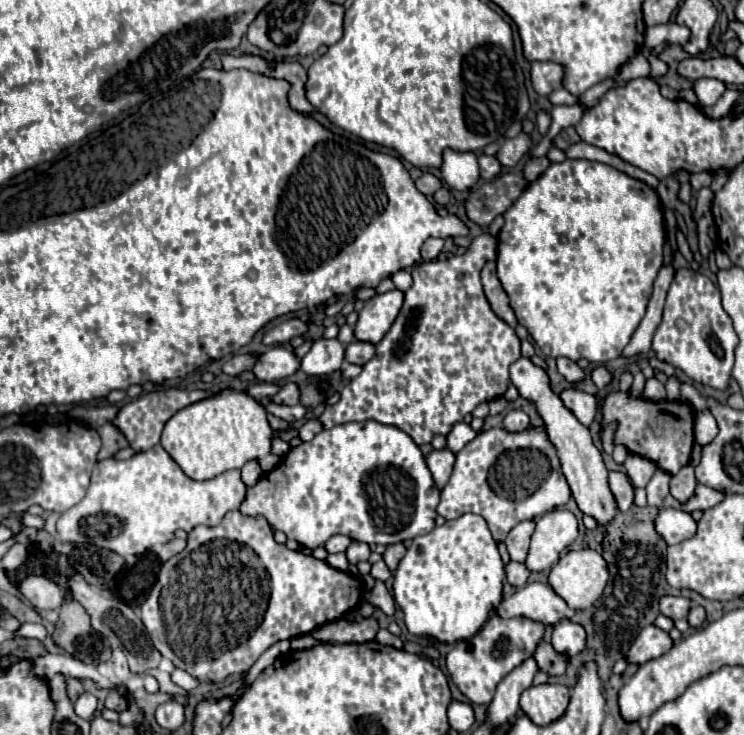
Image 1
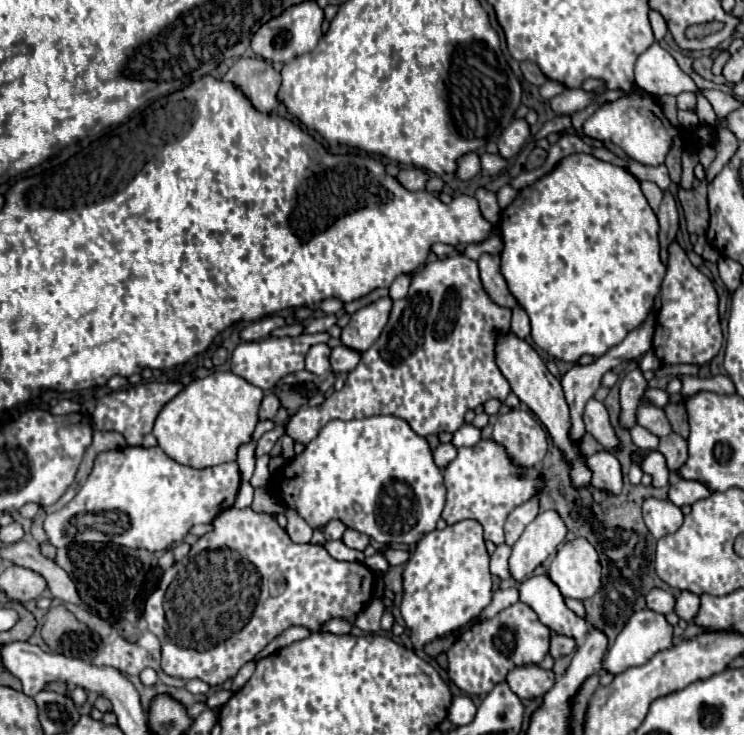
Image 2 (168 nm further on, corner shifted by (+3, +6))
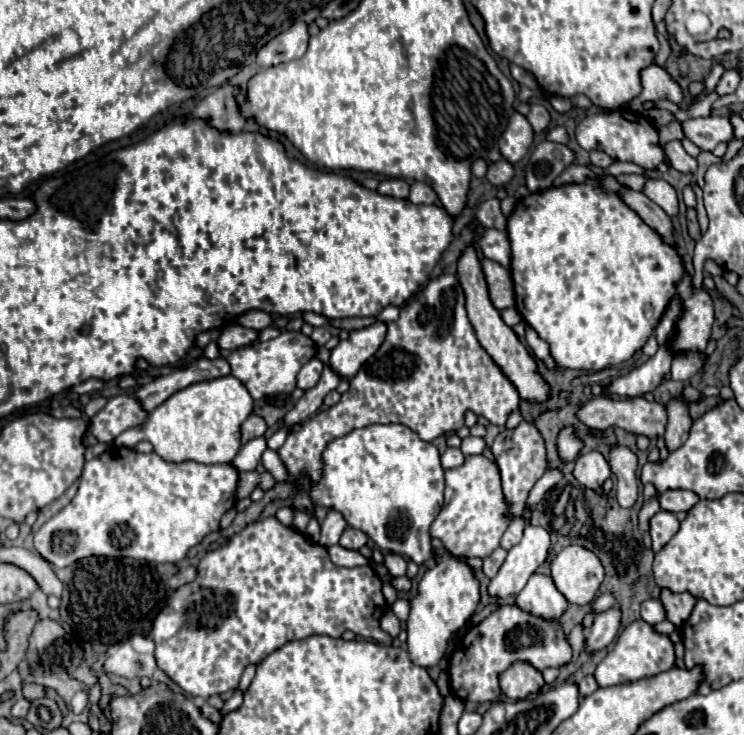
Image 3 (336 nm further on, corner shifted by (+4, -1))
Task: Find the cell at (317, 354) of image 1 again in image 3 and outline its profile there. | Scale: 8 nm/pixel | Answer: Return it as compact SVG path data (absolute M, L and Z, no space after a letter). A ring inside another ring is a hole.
M312 358L308 364L304 364L298 372L298 378L296 378L296 386L300 390L310 390L318 384L320 380L320 374L322 374L322 368L324 364L318 360L318 358Z

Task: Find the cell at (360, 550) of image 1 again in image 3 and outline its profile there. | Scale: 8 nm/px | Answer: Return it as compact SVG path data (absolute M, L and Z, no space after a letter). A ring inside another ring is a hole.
M350 526L344 530L344 534L340 538L340 546L348 548L348 550L360 550L366 542L368 542L368 536L356 528L350 528Z

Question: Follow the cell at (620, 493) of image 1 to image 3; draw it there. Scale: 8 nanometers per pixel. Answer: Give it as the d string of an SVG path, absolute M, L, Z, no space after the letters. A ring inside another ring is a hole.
M590 452L590 454L582 454L576 460L576 468L574 468L574 478L590 488L590 490L598 490L606 478L610 478L610 466L606 462L606 458L600 452Z

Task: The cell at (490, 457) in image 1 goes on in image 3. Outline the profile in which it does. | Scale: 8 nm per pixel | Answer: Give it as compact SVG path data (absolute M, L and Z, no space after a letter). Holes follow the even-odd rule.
M468 456L458 468L446 470L444 506L436 520L430 524L430 536L440 538L444 548L454 556L490 556L498 546L508 518L504 518L506 502L500 488L500 472L494 462L484 456Z

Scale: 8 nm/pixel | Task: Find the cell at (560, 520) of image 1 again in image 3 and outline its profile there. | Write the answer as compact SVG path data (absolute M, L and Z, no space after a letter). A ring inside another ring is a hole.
M526 526L522 540L508 550L508 556L506 556L502 568L500 568L498 574L490 580L490 584L488 584L488 594L490 594L490 598L516 596L516 594L526 586L528 578L536 572L536 568L538 568L540 564L544 564L544 560L546 560L546 556L548 556L548 548L550 548L550 534L548 534L548 530L542 528L542 526Z

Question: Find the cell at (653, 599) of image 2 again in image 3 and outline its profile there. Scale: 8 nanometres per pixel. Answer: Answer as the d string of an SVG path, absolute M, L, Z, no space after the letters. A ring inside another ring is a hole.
M646 600L642 602L642 620L648 624L658 624L666 618L666 610L660 600Z

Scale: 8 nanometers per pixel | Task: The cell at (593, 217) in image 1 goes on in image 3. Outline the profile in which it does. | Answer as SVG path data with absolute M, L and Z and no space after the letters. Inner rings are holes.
M606 176L602 180L602 186L596 180L586 180L584 184L570 184L564 188L550 188L544 192L534 192L522 198L508 218L506 232L508 232L510 246L512 246L512 280L514 280L514 294L516 294L516 310L522 314L524 322L530 324L538 332L538 336L550 344L550 354L554 356L560 368L570 368L570 370L582 368L582 370L600 372L608 366L630 360L646 344L646 340L654 334L670 298L676 292L676 280L684 276L684 260L678 254L678 250L670 244L664 244L662 236L656 230L652 230L634 210L630 210L620 200L618 188L620 184L612 176ZM648 308L652 310L652 316L646 316Z

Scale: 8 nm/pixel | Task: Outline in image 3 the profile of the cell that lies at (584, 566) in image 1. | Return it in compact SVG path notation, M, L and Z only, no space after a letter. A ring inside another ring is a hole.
M566 546L552 560L552 580L568 602L592 604L592 600L594 600L594 596L596 596L596 592L604 580L604 568L600 564L600 558L594 552L586 550L584 546Z

